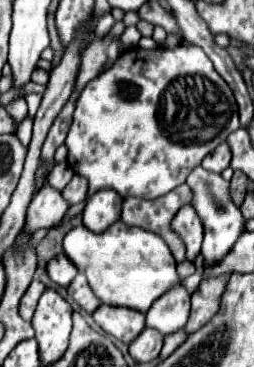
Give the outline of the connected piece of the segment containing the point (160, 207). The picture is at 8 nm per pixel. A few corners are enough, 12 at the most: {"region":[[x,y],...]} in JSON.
{"region":[[187,184],[157,200],[125,198],[121,222],[159,234],[175,260],[185,242],[171,220],[193,192]]}

